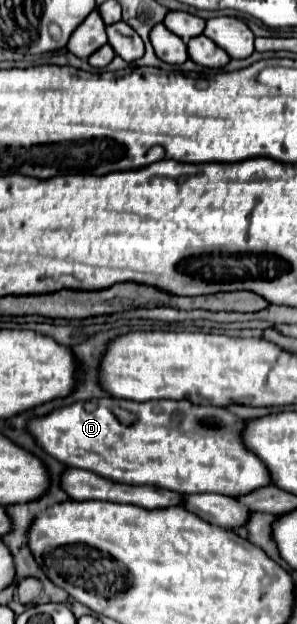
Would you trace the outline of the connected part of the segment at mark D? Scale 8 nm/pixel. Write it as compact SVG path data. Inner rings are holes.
M102 397L102 399L88 399L88 401L78 401L78 403L72 403L72 405L66 405L66 407L58 407L54 411L50 411L48 415L44 417L32 417L28 421L28 433L34 437L36 445L42 447L50 457L58 459L60 463L68 465L68 467L78 467L78 469L90 469L102 477L110 477L112 481L122 481L122 483L132 483L132 485L162 485L162 489L174 489L176 493L220 493L220 495L228 495L228 497L238 497L242 493L250 493L258 487L266 487L270 485L270 477L266 475L266 467L262 465L262 461L252 455L250 451L244 449L238 433L242 431L244 427L244 421L236 415L232 415L230 411L222 409L222 407L212 407L212 405L194 405L190 401L146 401L146 403L134 403L134 401L118 401L118 399L112 399L112 397ZM120 407L120 409L128 409L130 413L136 415L136 421L130 423L130 425L124 425L116 415L114 415L114 409ZM174 409L182 409L184 411L184 419L180 423L170 423L170 413Z

